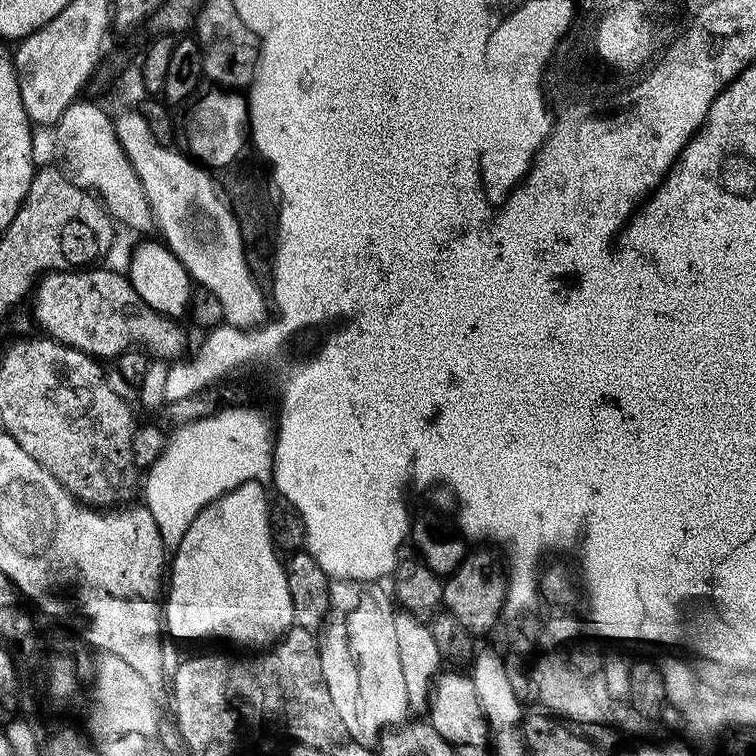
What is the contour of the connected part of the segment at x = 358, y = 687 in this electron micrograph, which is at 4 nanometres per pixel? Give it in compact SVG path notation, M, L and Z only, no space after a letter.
M333 581L328 587L328 609L318 634L323 677L326 678L334 706L350 736L363 748L371 749L379 745L385 730L405 723L411 711L402 662L399 661L398 634L394 625L396 608L391 595L380 587L379 583L369 581Z

